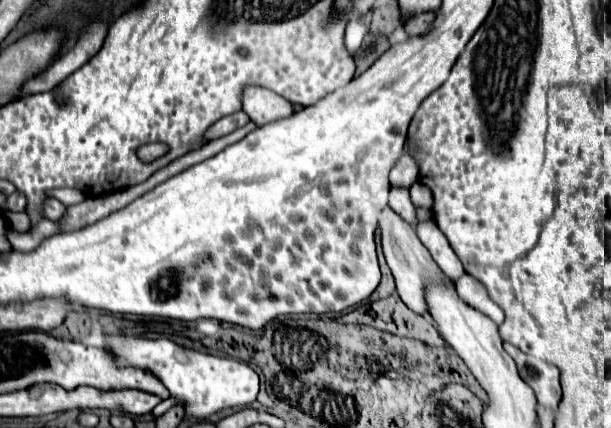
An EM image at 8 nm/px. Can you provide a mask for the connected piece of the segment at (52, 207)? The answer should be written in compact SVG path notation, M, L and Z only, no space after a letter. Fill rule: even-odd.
M47 198L45 204L43 204L43 208L41 208L41 212L43 212L45 218L57 222L65 214L65 206L59 200L55 200L55 198Z

